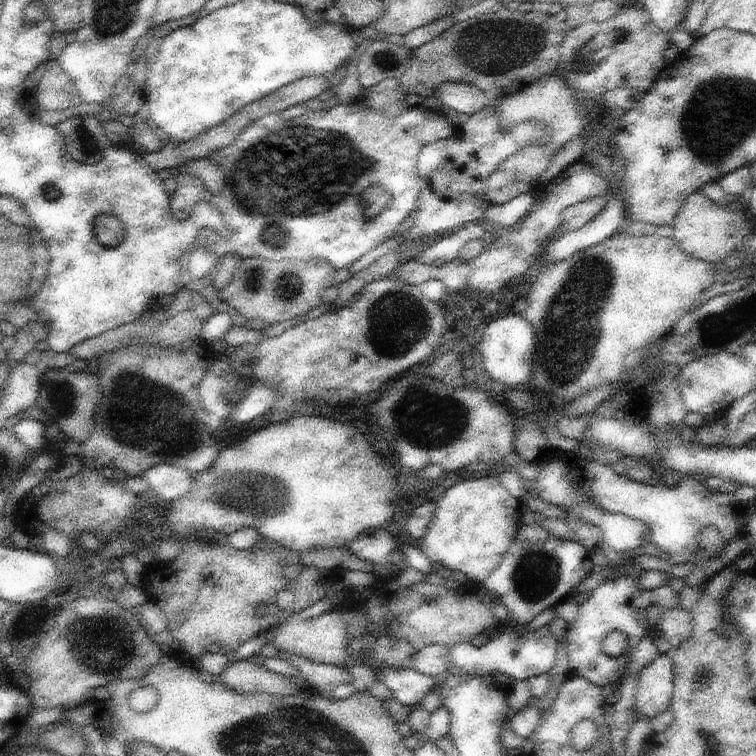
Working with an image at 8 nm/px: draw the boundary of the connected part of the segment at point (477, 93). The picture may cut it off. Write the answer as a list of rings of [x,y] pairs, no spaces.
[[[443,83],[433,96],[442,101],[444,110],[454,109],[468,116],[481,112],[489,104],[480,88],[467,83]]]

